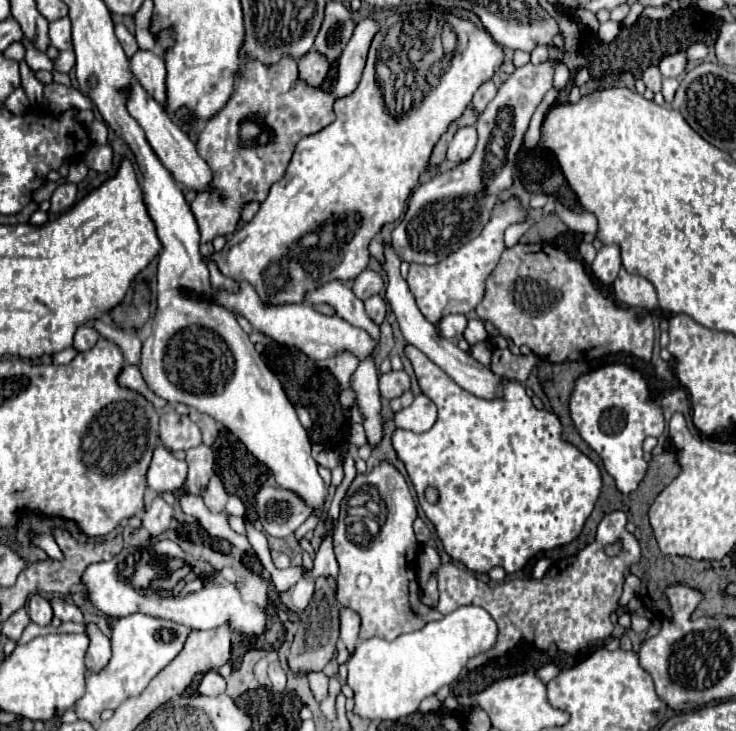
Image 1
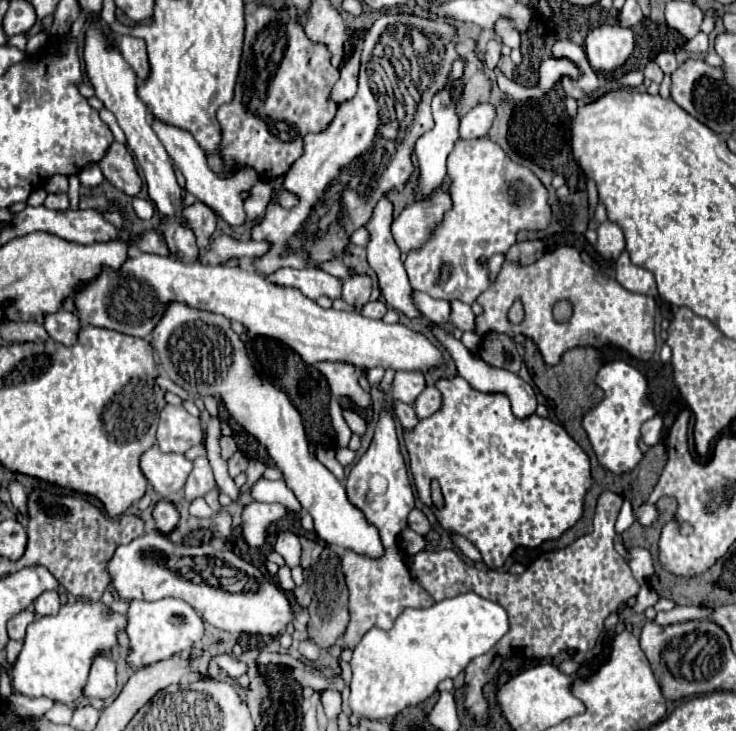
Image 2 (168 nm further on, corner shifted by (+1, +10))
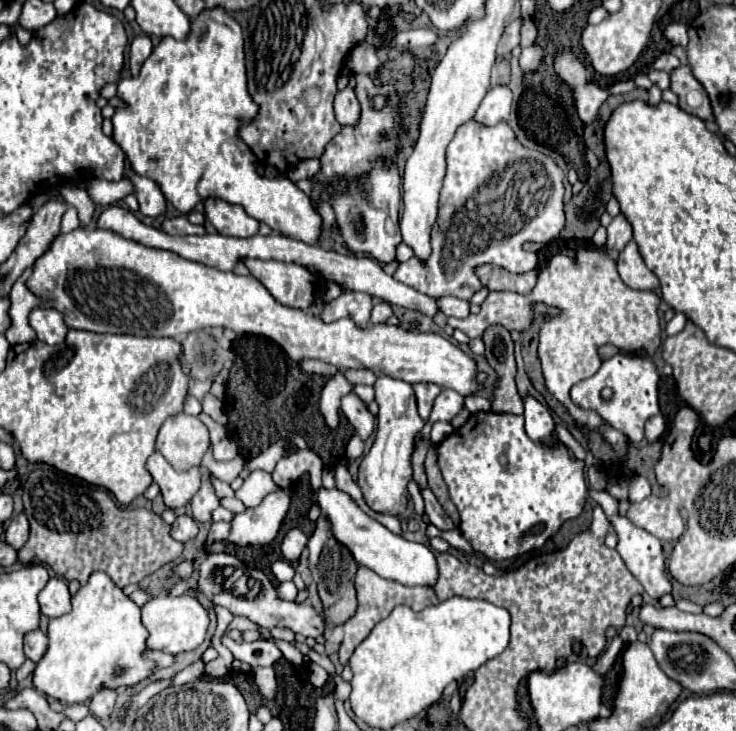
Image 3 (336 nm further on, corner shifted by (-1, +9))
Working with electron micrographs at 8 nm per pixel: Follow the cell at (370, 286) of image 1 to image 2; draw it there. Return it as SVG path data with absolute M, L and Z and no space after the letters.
M357 274L357 278L343 280L343 300L361 308L371 296L371 278L367 274Z

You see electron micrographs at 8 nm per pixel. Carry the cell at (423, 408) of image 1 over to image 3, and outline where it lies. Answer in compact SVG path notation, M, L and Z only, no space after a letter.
M443 389L441 395L435 399L435 405L433 405L433 411L431 411L429 421L431 423L435 423L435 421L447 421L447 423L451 423L453 417L461 409L463 409L463 397L457 391Z

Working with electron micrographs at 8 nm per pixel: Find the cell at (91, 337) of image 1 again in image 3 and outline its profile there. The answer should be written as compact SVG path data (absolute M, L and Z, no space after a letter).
M35 307L29 315L29 325L35 329L37 339L47 345L57 345L57 343L65 341L67 325L63 321L63 315L55 309Z

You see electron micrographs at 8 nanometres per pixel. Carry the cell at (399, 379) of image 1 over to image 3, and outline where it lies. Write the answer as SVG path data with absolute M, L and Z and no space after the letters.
M417 383L417 385L415 385L415 395L417 395L419 415L421 415L425 421L429 419L433 401L437 399L439 393L441 393L441 387L439 387L439 385L433 385L433 383Z

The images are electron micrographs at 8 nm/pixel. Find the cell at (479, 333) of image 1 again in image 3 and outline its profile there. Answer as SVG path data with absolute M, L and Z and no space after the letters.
M439 297L437 299L439 311L443 311L447 317L467 317L469 315L469 301L457 299L457 297Z

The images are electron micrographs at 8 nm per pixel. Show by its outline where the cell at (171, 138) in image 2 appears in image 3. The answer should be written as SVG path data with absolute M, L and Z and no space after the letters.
M221 199L205 201L205 217L221 235L229 237L253 237L259 231L259 221L249 217L243 207L225 203Z

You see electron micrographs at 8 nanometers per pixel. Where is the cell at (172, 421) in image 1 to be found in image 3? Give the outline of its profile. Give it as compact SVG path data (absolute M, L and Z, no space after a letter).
M173 415L159 429L157 449L177 471L201 467L201 459L209 449L209 431L197 417Z

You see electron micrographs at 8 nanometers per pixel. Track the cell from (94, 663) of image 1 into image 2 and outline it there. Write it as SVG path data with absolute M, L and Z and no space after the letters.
M97 654L91 664L89 680L83 690L87 698L109 698L115 692L115 662L111 654Z

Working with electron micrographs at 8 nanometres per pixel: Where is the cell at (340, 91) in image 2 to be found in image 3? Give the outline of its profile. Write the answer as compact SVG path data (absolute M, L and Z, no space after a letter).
M351 87L337 93L337 97L335 97L335 115L337 115L339 125L343 125L343 127L347 127L347 125L355 127L355 123L359 123L361 105L359 105Z

